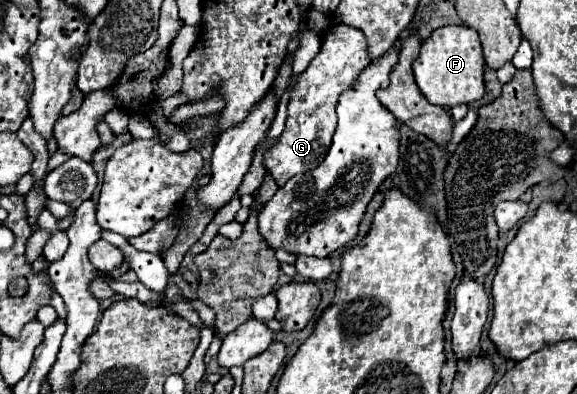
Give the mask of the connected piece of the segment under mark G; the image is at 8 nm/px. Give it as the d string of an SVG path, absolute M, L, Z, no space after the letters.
M335 24L323 36L319 54L311 60L307 70L301 76L297 76L297 84L291 90L285 130L279 136L279 142L265 154L265 168L273 174L277 186L285 186L285 182L295 174L313 170L323 162L337 126L337 98L345 90L345 86L353 86L357 74L361 74L361 70L369 62L371 56L367 52L367 38L361 30L345 24Z

